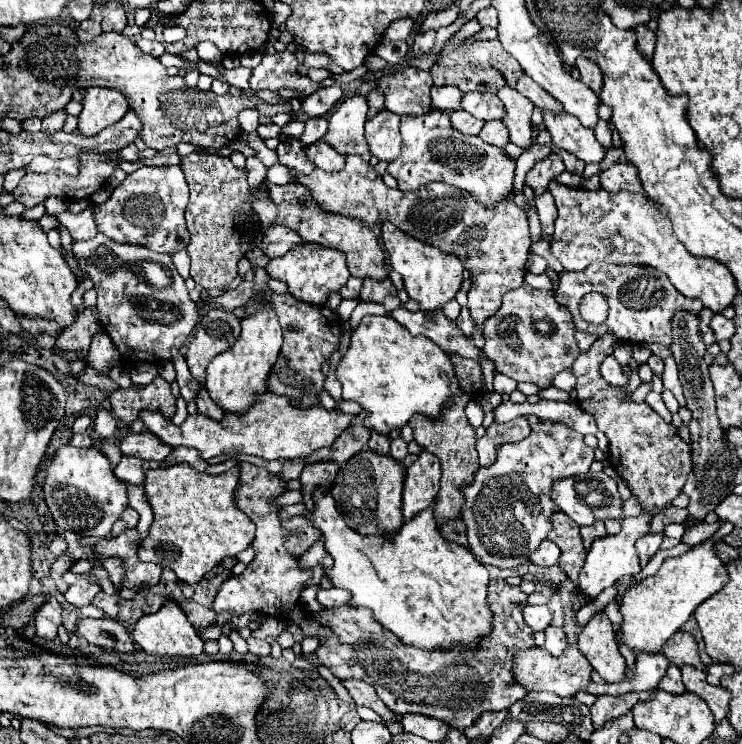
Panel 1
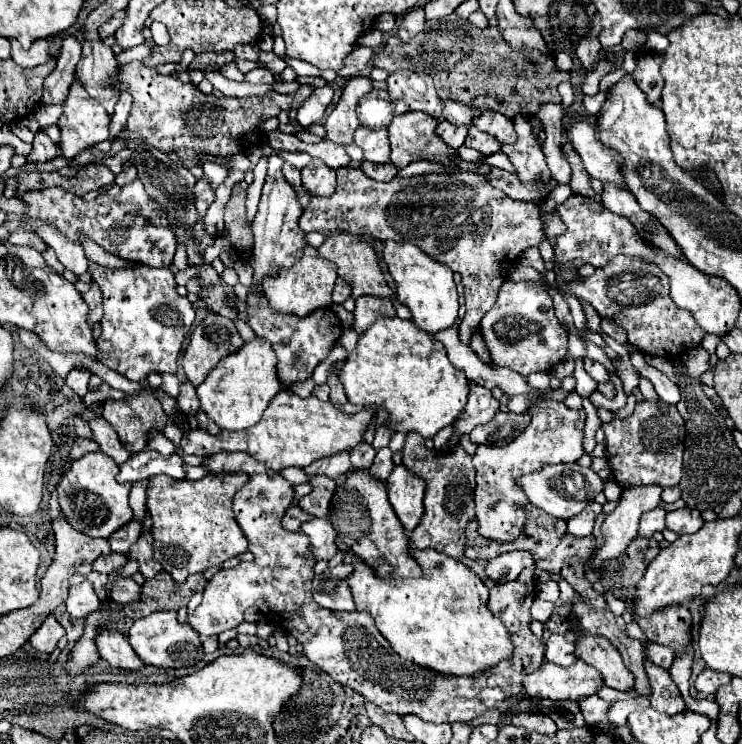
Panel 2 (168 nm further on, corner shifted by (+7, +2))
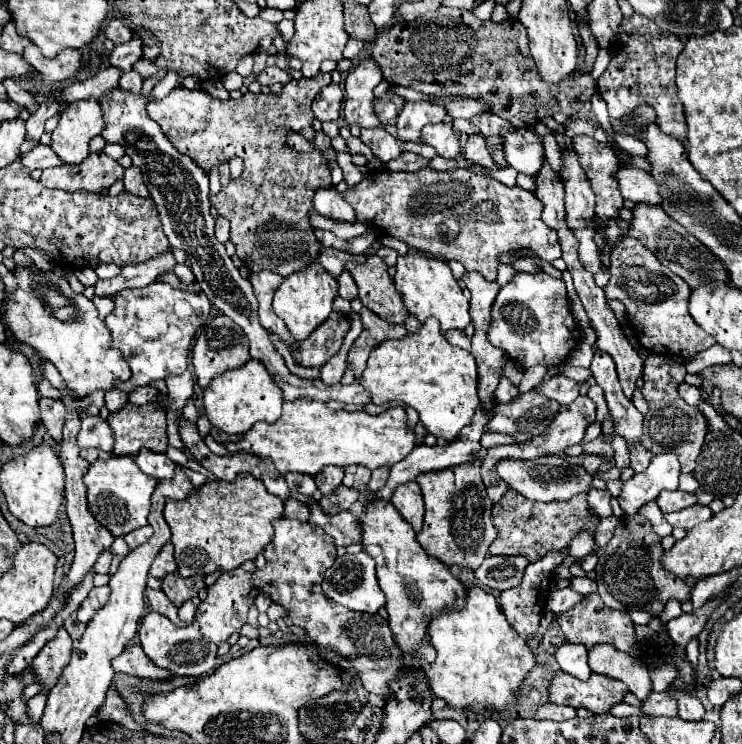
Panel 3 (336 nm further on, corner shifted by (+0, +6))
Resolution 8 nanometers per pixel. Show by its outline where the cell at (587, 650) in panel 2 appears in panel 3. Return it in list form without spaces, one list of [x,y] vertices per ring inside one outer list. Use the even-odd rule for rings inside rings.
[[[596,644],[588,648],[588,664],[592,672],[616,678],[628,686],[640,700],[644,700],[652,692],[652,682],[648,670],[640,660],[634,660],[622,650],[616,650],[608,644]]]

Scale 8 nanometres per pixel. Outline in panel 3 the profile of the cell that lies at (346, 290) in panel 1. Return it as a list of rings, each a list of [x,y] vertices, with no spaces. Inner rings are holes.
[[[344,270],[344,272],[338,276],[338,284],[340,284],[340,288],[338,288],[338,294],[340,294],[342,298],[346,298],[346,300],[352,300],[352,298],[356,298],[356,296],[358,296],[356,282],[352,280],[352,276],[350,276],[350,272],[348,272],[348,270]]]

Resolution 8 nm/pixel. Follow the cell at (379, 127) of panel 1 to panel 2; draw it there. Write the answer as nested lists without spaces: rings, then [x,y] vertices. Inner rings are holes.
[[[361,126],[355,132],[355,144],[363,150],[365,158],[371,162],[379,162],[379,164],[387,164],[389,162],[389,138],[387,138],[387,130],[369,130],[365,126]]]

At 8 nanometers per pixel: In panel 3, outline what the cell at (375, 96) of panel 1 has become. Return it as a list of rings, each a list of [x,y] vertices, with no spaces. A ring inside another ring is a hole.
[[[394,94],[380,96],[374,100],[374,112],[382,124],[394,124],[402,106],[404,106],[404,100]]]

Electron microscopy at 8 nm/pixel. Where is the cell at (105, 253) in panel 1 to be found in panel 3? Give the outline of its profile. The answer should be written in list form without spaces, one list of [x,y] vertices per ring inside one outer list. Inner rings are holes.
[[[152,282],[144,288],[122,290],[114,294],[114,310],[104,322],[112,332],[112,348],[122,352],[132,370],[132,378],[126,382],[117,380],[116,388],[132,392],[138,386],[146,386],[150,380],[182,374],[188,366],[192,338],[206,322],[208,314],[210,302],[204,298],[204,294],[190,294],[162,282]]]

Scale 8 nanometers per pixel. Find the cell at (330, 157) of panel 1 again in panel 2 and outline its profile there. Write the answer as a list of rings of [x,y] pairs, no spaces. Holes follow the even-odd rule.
[[[313,158],[313,164],[301,170],[303,186],[313,196],[329,196],[335,190],[335,172],[327,168],[319,158]]]

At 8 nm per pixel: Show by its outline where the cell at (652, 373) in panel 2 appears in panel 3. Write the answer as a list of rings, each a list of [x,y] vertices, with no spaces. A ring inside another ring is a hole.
[[[680,384],[680,386],[678,386],[678,394],[680,394],[680,398],[684,398],[690,406],[694,406],[696,400],[700,400],[700,390],[698,390],[696,386]]]

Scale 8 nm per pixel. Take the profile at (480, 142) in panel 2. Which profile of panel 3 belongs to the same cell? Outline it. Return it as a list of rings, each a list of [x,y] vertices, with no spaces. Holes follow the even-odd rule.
[[[470,134],[462,152],[464,152],[464,156],[468,160],[472,160],[472,162],[476,162],[480,166],[486,166],[490,170],[498,170],[498,164],[492,158],[492,154],[490,154],[490,150],[486,146],[486,138],[482,134]]]

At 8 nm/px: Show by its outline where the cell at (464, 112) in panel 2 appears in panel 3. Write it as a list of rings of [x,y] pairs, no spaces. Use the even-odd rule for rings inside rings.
[[[482,114],[474,116],[472,120],[454,120],[454,130],[464,134],[484,134],[488,138],[488,146],[492,150],[492,156],[500,162],[500,166],[506,166],[504,154],[500,150],[500,130],[502,128],[514,128],[508,120],[502,120],[496,114]]]

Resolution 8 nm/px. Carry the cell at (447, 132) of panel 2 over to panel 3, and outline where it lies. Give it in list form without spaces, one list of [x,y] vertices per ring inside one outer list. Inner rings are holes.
[[[446,122],[424,126],[424,142],[434,146],[442,158],[454,158],[460,152],[460,134]]]

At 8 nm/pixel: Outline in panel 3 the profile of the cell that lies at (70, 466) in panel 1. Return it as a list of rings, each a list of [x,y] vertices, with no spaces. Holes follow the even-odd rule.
[[[112,456],[108,460],[94,460],[88,472],[82,476],[88,492],[88,510],[90,514],[108,528],[114,536],[124,536],[144,524],[148,524],[150,512],[150,496],[154,486],[158,484],[156,478],[148,478],[136,466],[134,458],[128,456]]]

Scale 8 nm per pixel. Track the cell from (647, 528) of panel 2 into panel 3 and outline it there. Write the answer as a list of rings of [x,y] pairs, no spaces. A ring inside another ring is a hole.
[[[674,490],[674,492],[660,492],[660,496],[656,498],[656,504],[660,506],[662,514],[670,514],[670,512],[678,512],[686,506],[692,506],[696,504],[696,498],[694,494],[688,494],[688,492],[680,492],[680,490]]]

